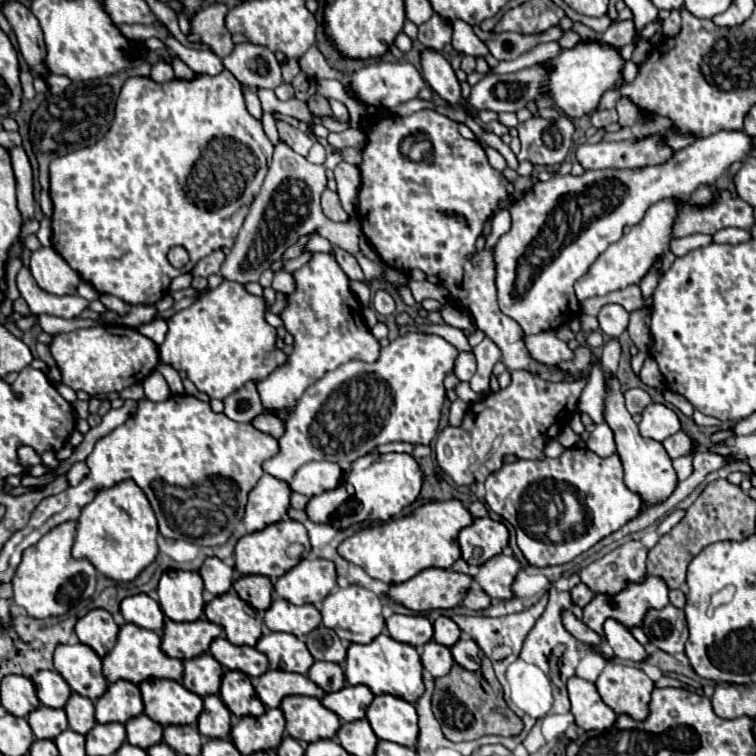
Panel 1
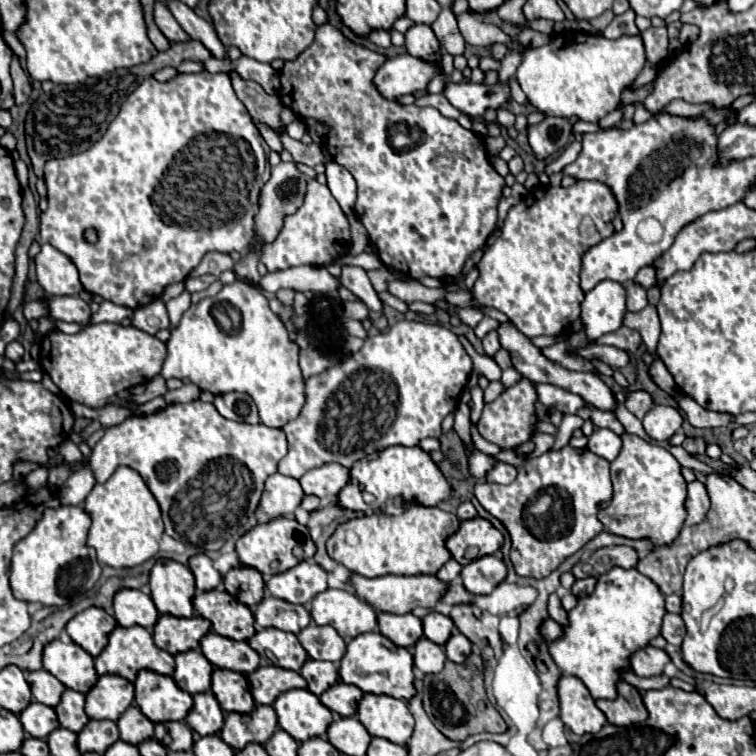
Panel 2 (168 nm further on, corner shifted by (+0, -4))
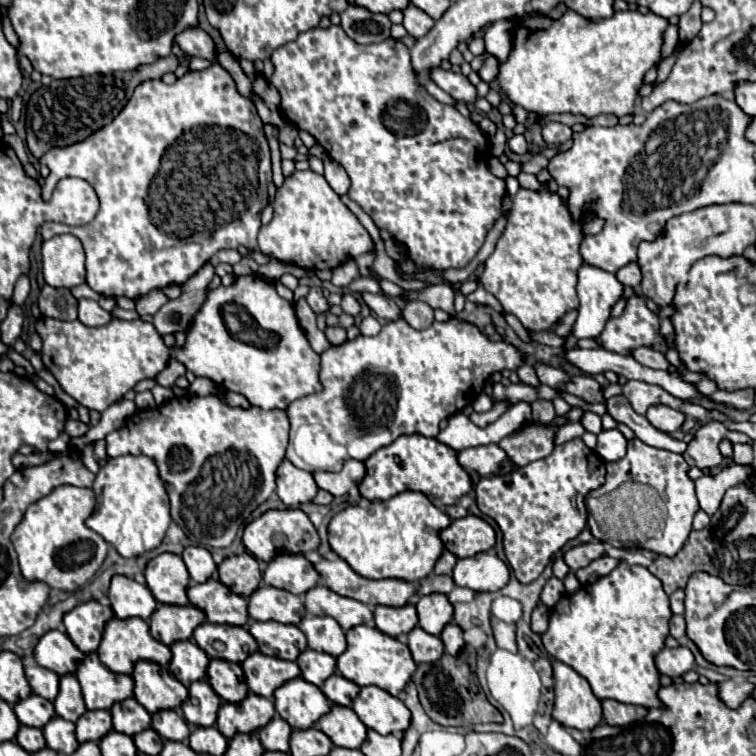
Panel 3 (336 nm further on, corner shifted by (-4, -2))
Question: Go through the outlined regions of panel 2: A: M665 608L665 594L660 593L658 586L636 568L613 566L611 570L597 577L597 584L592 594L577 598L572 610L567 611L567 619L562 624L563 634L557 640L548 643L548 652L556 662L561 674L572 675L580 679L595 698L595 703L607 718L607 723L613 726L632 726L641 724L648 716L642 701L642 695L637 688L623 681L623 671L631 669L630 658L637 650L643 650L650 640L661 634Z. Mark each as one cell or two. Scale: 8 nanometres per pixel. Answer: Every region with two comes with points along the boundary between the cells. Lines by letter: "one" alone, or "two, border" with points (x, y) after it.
A: two, border (622, 681), (616, 685), (617, 695), (613, 699), (599, 698), (595, 700)

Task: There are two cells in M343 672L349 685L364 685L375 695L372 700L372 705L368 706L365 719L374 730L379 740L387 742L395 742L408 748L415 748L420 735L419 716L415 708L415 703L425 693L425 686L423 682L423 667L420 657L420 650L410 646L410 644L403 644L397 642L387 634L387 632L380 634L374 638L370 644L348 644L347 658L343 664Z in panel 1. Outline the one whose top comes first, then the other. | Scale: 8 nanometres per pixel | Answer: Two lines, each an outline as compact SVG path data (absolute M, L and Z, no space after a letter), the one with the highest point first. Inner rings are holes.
M387 632L367 645L348 644L347 658L342 667L349 685L368 686L375 696L390 694L415 704L425 693L420 650L410 644L397 642Z
M390 694L375 696L365 719L379 740L415 748L420 735L419 716L415 704Z

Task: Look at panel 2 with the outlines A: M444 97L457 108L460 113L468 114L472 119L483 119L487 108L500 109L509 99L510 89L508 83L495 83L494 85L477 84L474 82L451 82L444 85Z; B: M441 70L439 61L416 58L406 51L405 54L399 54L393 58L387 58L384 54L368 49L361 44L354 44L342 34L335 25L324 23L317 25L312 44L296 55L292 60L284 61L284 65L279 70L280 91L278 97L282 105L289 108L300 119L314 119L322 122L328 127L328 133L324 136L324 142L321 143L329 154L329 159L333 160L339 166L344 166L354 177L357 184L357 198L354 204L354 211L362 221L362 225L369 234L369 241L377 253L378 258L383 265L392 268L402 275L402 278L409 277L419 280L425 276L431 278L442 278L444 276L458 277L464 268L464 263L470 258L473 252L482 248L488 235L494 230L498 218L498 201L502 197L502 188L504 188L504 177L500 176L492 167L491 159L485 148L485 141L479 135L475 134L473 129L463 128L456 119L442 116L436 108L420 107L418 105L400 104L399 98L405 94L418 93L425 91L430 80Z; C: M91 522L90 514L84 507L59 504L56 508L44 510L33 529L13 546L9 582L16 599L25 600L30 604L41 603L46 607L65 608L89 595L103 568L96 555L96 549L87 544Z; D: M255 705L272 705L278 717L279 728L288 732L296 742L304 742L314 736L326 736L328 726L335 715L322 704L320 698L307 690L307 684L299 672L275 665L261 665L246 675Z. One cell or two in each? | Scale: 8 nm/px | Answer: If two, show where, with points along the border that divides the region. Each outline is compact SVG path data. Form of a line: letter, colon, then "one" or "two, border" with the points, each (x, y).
A: one
B: two, border (388, 59), (375, 72), (373, 81), (377, 89), (385, 97), (398, 100)
C: one
D: two, border (306, 688), (294, 687), (287, 689), (272, 704)

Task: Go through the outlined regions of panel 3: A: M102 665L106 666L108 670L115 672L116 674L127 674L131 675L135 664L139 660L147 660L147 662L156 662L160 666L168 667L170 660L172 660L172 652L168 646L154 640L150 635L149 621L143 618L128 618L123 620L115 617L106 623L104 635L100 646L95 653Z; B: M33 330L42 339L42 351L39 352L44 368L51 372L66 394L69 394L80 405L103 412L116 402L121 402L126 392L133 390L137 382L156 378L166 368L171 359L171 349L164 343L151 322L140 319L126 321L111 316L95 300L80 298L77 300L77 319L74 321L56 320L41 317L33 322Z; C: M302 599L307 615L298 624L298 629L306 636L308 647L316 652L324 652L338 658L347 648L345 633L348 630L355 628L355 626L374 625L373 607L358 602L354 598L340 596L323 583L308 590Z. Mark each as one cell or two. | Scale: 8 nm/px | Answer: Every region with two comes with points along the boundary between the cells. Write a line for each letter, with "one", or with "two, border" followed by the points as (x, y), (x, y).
A: one
B: two, border (113, 318), (105, 324), (98, 326), (89, 326), (76, 319)
C: two, border (307, 614), (329, 615), (345, 632)

